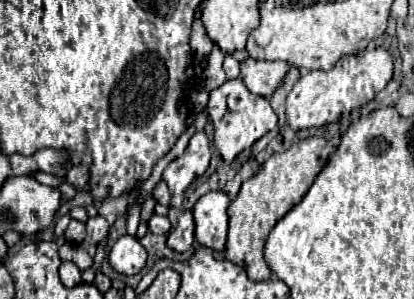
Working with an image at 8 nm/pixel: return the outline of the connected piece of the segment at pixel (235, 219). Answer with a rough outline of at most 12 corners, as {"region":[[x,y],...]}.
{"region":[[335,146],[273,154],[227,210],[225,258],[271,276],[267,234],[305,196]]}

